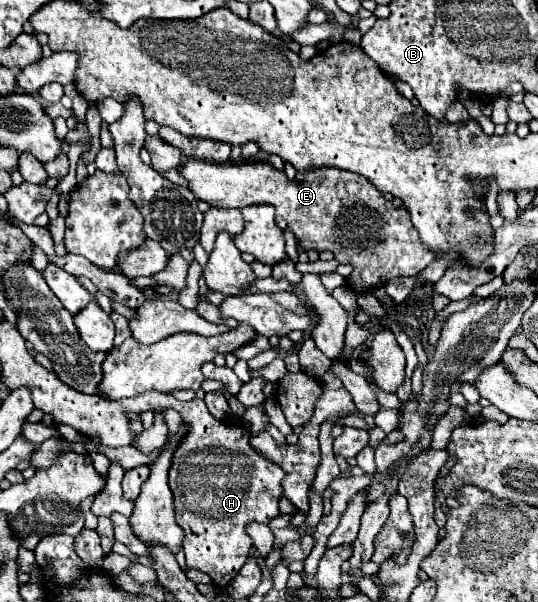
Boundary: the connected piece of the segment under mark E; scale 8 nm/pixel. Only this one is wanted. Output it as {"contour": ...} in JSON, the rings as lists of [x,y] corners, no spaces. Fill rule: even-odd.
{"contour":[[[195,158],[183,162],[179,166],[179,174],[189,182],[189,190],[195,194],[197,200],[203,200],[215,208],[245,208],[251,204],[271,204],[275,208],[275,224],[281,230],[291,230],[301,248],[317,252],[331,250],[337,262],[351,264],[355,268],[347,280],[353,282],[353,292],[357,294],[365,294],[373,288],[379,288],[387,280],[397,276],[415,276],[435,260],[435,252],[423,248],[407,208],[387,202],[383,194],[359,174],[351,174],[339,168],[315,168],[307,172],[297,172],[297,176],[289,180],[285,172],[275,170],[269,162],[227,160],[217,164]]]}

